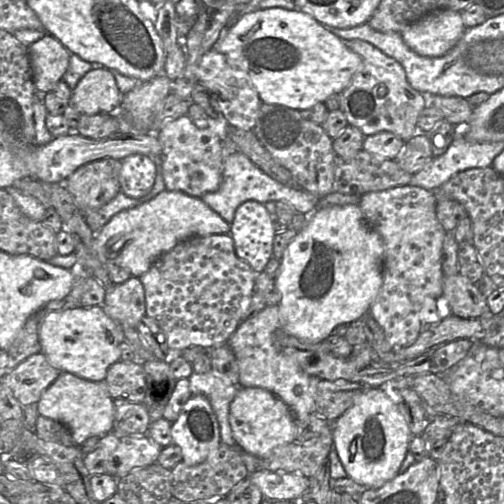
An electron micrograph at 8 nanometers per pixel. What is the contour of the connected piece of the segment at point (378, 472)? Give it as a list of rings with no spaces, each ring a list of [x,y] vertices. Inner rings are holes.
[[[380,387],[367,388],[362,391],[352,406],[331,423],[333,423],[333,447],[349,478],[366,489],[377,489],[400,474],[400,467],[409,451],[410,439],[414,435],[398,406]]]

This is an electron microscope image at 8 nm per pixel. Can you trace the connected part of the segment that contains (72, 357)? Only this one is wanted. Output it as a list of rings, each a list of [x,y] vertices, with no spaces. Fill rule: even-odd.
[[[102,306],[62,308],[49,312],[39,329],[41,352],[60,372],[69,372],[88,381],[105,380],[108,368],[120,361],[122,326],[104,312]]]

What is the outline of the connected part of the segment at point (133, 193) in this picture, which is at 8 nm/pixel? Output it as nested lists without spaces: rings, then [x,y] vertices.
[[[133,154],[121,160],[119,182],[121,191],[130,198],[141,198],[153,188],[156,178],[154,161],[143,154]]]

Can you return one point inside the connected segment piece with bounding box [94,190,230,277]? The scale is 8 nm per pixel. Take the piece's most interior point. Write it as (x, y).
(133, 239)

